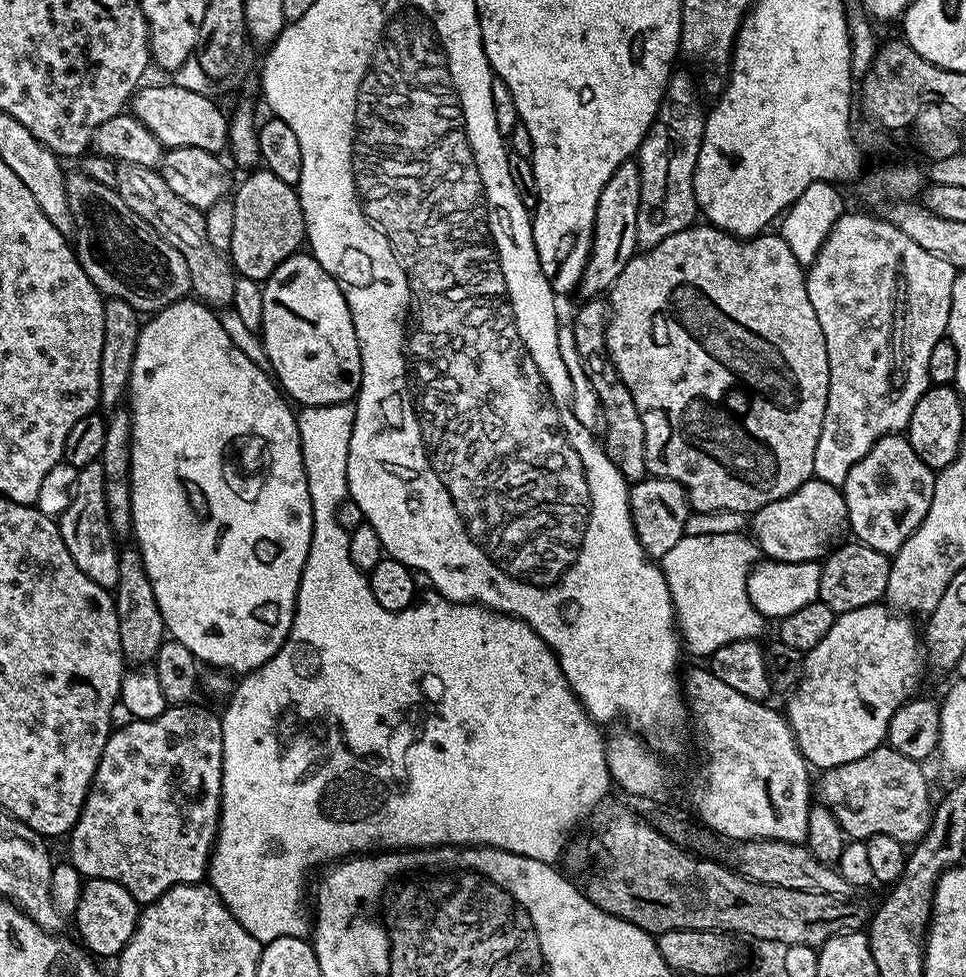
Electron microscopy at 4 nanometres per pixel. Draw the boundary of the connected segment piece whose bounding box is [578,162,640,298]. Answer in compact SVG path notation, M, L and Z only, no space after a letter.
M629 162L616 170L610 182L602 190L596 207L596 225L592 231L592 249L588 264L580 279L579 295L584 298L600 298L611 289L612 284L626 270L626 262L637 255L638 202L640 201L640 172L636 162Z

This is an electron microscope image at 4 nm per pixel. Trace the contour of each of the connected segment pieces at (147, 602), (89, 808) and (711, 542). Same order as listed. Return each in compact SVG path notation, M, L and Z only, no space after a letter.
M121 549L119 553L118 582L113 595L118 614L119 641L122 643L125 661L129 665L146 666L155 661L156 654L166 639L164 619L157 598L154 597L152 580L145 572L139 549Z
M197 702L173 704L165 708L158 718L149 720L129 719L128 724L109 732L108 741L102 750L102 758L98 762L98 770L92 779L92 788L88 792L86 802L82 806L82 814L70 833L72 840L72 856L70 862L80 871L80 875L94 880L118 882L135 898L137 905L151 904L163 892L179 884L199 884L205 879L208 865L212 859L212 845L216 839L216 830L220 826L220 787L222 786L222 766L224 765L224 739L222 738L223 719L216 716L208 708Z
M724 533L721 536L718 534L703 534L695 535L694 537L684 536L673 546L670 550L670 554L666 554L662 561L662 567L664 569L664 577L666 582L670 586L670 598L672 599L672 605L676 611L676 626L682 637L682 644L685 649L688 648L696 656L704 656L704 658L711 657L714 650L718 650L722 646L726 646L730 642L738 642L739 640L756 640L760 638L760 635L764 632L764 624L766 624L766 617L758 611L755 606L750 602L748 597L748 576L752 572L752 569L756 567L758 563L758 547L756 541L751 535L741 533Z

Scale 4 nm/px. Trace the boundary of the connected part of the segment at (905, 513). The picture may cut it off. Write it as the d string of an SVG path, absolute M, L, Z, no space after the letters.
M893 434L878 438L874 446L846 474L846 482L842 485L846 510L848 511L847 527L851 530L859 543L872 547L885 554L894 554L914 534L914 530L926 518L926 510L930 510L930 498L934 494L936 472L914 454L914 446L910 446L907 435Z

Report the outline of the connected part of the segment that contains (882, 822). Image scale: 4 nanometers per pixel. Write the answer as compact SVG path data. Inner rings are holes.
M881 746L854 762L827 769L820 784L818 780L818 796L838 818L845 837L868 841L874 835L889 835L912 846L932 825L934 796L928 793L924 767L921 761L906 758L891 746Z

